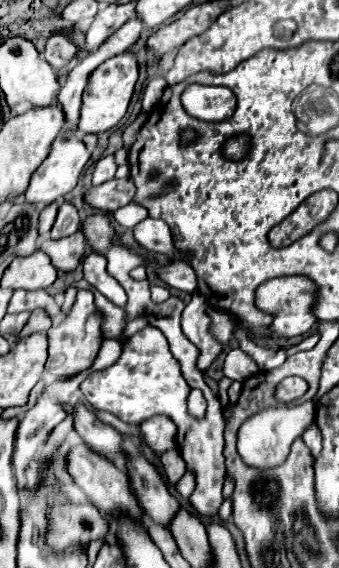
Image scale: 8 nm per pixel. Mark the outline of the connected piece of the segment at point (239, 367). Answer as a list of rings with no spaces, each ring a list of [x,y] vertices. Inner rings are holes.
[[[230,351],[226,355],[224,375],[228,379],[232,379],[232,381],[246,381],[254,373],[258,373],[258,365],[248,353],[244,353],[244,351]]]

